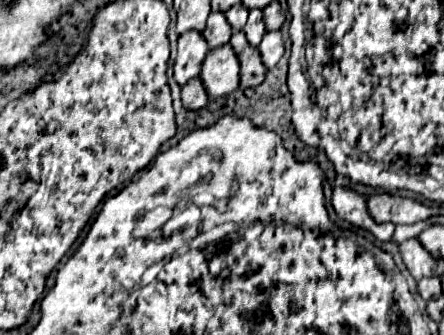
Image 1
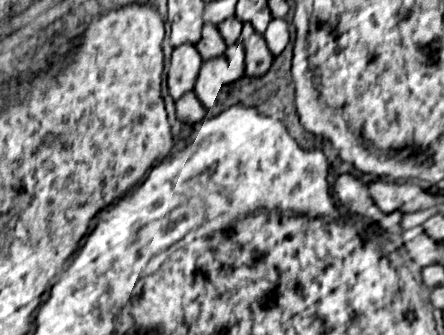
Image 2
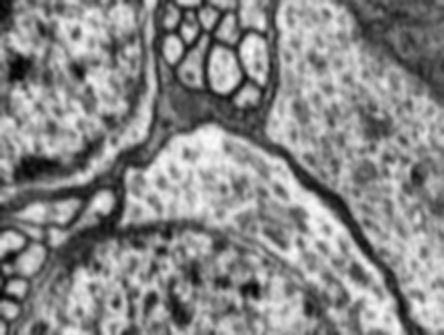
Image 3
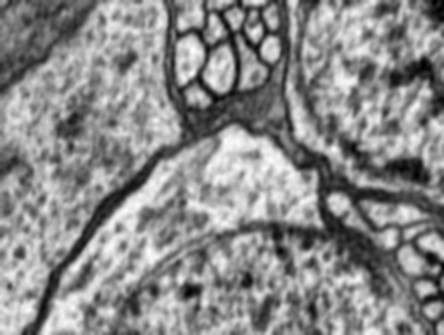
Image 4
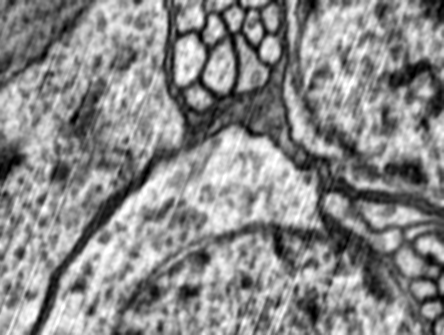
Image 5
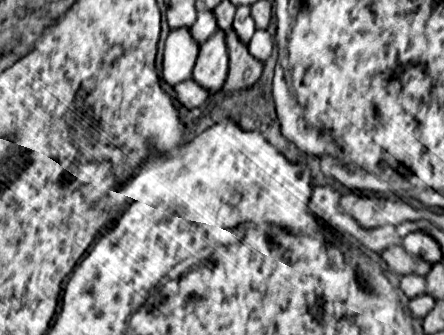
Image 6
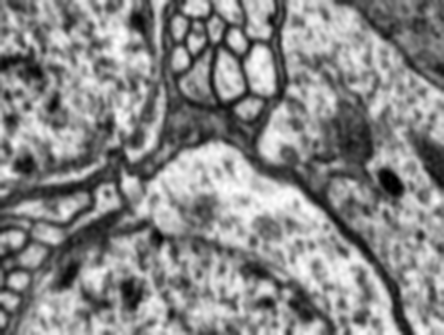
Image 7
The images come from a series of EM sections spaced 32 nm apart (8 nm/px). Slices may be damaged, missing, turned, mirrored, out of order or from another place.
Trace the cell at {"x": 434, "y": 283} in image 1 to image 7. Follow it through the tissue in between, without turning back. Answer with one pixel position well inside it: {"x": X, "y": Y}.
{"x": 18, "y": 281}

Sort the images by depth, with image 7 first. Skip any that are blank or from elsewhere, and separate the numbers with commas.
7, 6, 5, 4, 3, 2, 1

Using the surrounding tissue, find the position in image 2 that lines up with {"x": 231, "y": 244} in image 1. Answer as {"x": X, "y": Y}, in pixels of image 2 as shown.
{"x": 237, "y": 231}

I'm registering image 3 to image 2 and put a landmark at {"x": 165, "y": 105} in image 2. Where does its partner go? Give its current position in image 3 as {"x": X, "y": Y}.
{"x": 272, "y": 92}

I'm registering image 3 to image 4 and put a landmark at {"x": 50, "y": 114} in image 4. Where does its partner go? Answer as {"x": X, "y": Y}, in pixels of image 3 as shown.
{"x": 393, "y": 114}

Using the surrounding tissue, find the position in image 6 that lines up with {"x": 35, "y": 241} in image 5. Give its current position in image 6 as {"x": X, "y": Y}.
{"x": 44, "y": 245}

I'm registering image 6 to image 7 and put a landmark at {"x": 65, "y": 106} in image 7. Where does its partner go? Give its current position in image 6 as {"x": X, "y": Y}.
{"x": 364, "y": 112}

